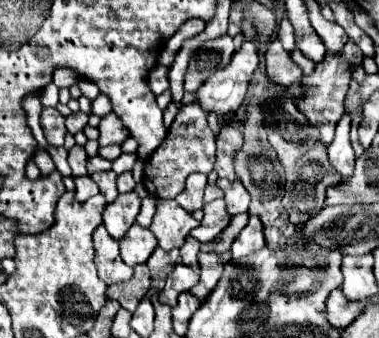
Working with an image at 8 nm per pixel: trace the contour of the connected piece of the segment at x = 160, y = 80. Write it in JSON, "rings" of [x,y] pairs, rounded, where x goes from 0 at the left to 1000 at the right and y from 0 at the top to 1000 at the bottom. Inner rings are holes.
{"rings":[[[417,192],[412,210],[391,216],[391,251],[401,257],[401,275],[406,281],[422,281],[443,263],[443,198],[433,192]]]}

